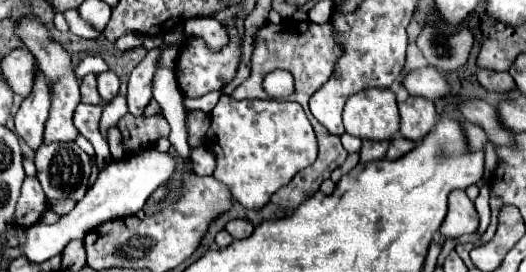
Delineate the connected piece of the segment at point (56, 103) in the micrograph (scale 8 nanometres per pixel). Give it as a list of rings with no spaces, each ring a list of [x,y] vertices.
[[[25,17],[19,23],[17,35],[23,39],[23,43],[31,49],[31,53],[35,55],[41,71],[45,71],[45,77],[49,79],[49,87],[51,91],[51,111],[49,111],[49,119],[45,123],[45,143],[55,143],[55,141],[75,141],[75,137],[79,135],[71,117],[75,107],[79,105],[79,79],[73,73],[73,63],[71,63],[71,55],[59,45],[55,43],[47,29],[35,19],[35,17]]]

